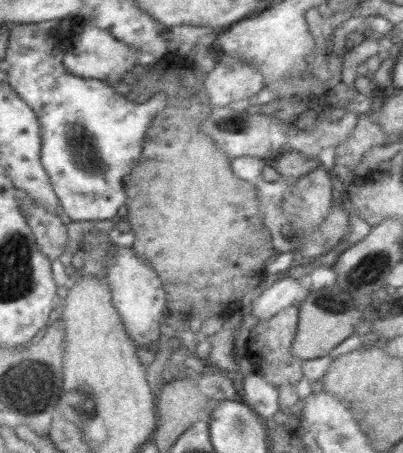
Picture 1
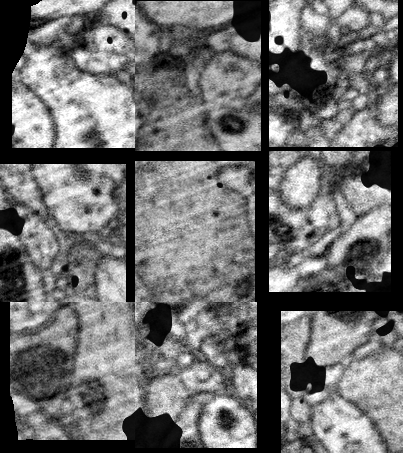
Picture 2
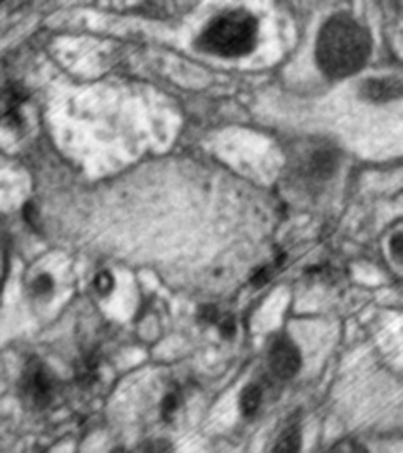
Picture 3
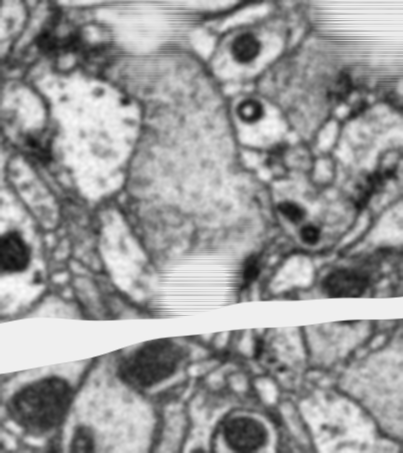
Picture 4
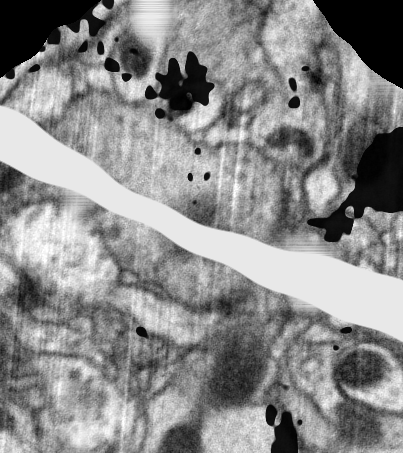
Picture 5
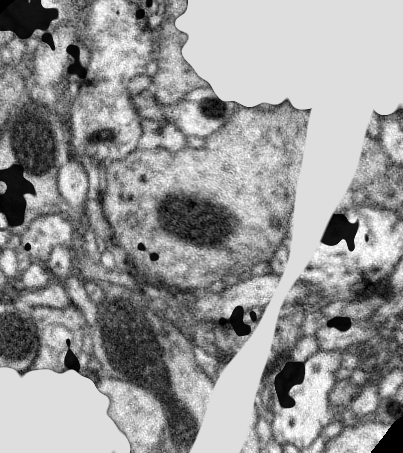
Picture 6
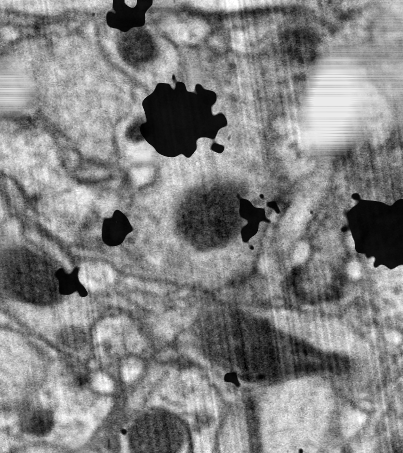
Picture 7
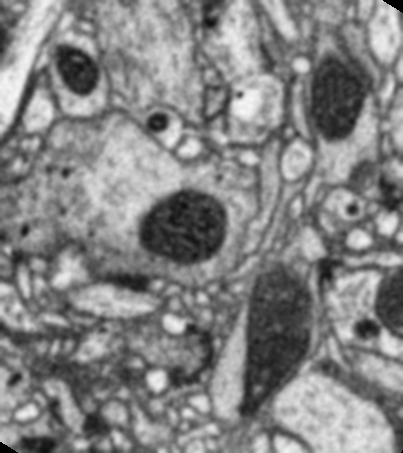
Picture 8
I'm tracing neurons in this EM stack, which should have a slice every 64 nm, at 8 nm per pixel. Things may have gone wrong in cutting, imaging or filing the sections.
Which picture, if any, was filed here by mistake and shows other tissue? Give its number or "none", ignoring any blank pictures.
none

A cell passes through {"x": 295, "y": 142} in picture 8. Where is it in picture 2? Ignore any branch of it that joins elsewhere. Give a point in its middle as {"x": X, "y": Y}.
{"x": 281, "y": 278}

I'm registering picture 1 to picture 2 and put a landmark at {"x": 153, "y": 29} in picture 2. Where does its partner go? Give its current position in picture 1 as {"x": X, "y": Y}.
{"x": 161, "y": 29}

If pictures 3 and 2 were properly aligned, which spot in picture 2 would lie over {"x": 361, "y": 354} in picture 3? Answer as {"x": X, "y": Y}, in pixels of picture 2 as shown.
{"x": 355, "y": 383}

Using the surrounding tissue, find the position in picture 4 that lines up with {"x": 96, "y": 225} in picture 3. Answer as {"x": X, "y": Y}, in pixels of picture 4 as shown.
{"x": 189, "y": 112}

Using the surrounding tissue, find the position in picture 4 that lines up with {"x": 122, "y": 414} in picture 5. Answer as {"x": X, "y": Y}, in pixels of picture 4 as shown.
{"x": 23, "y": 288}

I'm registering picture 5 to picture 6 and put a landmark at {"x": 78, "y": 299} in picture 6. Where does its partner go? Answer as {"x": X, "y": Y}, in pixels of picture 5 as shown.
{"x": 293, "y": 332}

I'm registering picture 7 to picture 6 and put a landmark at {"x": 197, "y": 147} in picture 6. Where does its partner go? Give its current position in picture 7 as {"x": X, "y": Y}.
{"x": 162, "y": 164}

